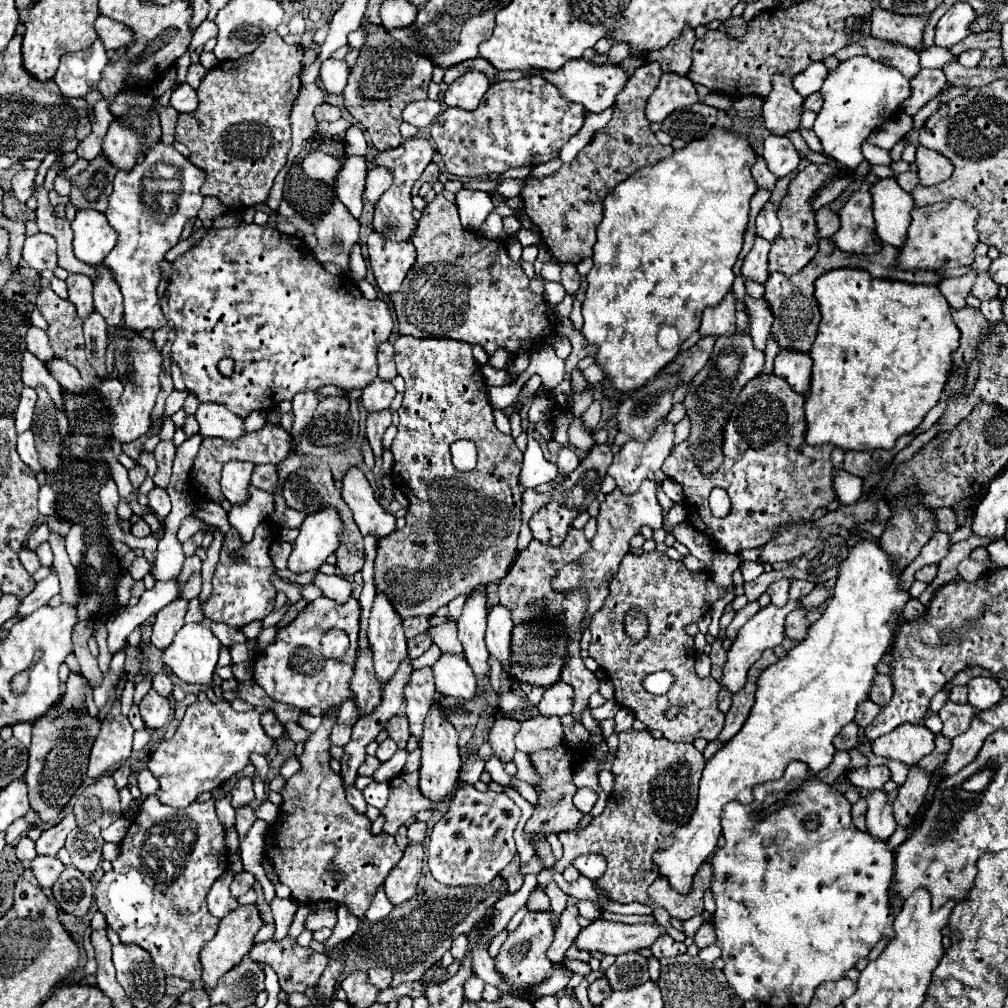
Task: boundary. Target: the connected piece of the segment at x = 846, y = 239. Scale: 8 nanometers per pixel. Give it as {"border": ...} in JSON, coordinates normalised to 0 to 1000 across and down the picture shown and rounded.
{"border":[[[860,173],[854,187],[850,190],[846,190],[840,200],[830,208],[832,214],[832,228],[824,234],[826,242],[836,248],[836,250],[844,250],[844,252],[868,252],[874,248],[874,240],[868,240],[868,222],[866,222],[866,200],[864,195],[864,185],[872,181],[872,177],[868,173]]]}

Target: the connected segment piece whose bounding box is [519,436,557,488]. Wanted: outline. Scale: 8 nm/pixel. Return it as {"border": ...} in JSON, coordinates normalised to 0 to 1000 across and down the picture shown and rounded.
{"border":[[[525,433],[519,462],[515,468],[515,480],[519,484],[531,484],[535,480],[551,476],[551,472],[553,472],[553,462],[547,460],[545,456],[541,456],[535,440],[531,438],[529,433]]]}

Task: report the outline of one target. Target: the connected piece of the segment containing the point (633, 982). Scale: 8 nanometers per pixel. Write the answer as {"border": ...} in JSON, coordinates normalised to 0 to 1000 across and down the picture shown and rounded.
{"border":[[[634,944],[614,946],[610,956],[600,964],[608,982],[624,982],[636,978],[644,972],[642,966],[642,950]]]}

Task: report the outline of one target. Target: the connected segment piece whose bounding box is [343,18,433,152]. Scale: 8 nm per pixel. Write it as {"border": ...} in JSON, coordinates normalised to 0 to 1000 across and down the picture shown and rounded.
{"border":[[[360,18],[358,28],[362,28],[366,38],[364,46],[356,50],[354,62],[346,71],[346,83],[340,89],[340,105],[358,125],[362,125],[368,143],[376,151],[380,151],[386,147],[394,147],[400,141],[396,133],[396,125],[400,121],[398,111],[406,101],[424,97],[430,62],[410,50],[404,50],[400,44],[390,40],[380,26],[368,24],[364,18]]]}

